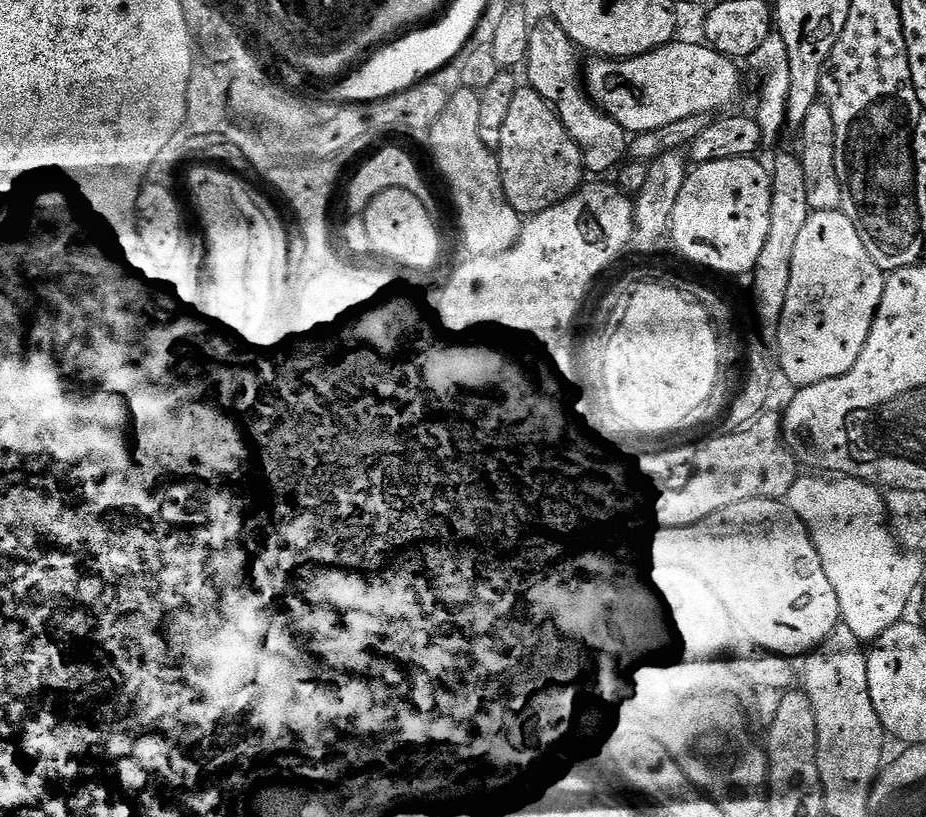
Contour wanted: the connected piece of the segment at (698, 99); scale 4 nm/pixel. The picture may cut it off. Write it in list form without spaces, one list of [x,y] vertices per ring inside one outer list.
[[[673,42],[671,44],[664,44],[661,48],[656,48],[652,52],[647,52],[641,56],[635,56],[629,60],[605,60],[603,58],[593,59],[592,65],[587,65],[586,68],[586,87],[592,101],[595,102],[603,110],[607,116],[614,118],[614,122],[618,122],[624,131],[629,134],[656,134],[659,128],[668,128],[671,124],[680,124],[683,120],[692,120],[695,116],[704,116],[707,112],[716,112],[715,114],[723,113],[736,99],[740,96],[740,72],[736,69],[737,61],[729,56],[724,56],[717,52],[716,49],[709,47],[707,43],[700,42],[700,44],[680,44],[681,42]]]

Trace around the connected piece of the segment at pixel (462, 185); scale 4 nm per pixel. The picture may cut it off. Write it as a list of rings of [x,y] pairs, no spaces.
[[[455,89],[442,117],[428,133],[436,164],[452,187],[456,212],[460,215],[460,232],[472,256],[497,256],[516,244],[522,227],[520,213],[510,206],[500,177],[497,153],[482,142],[478,133],[480,95],[472,89]]]

